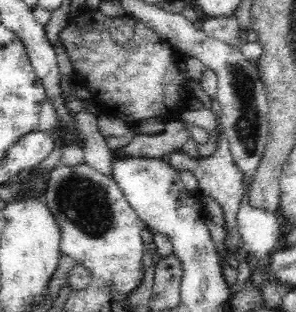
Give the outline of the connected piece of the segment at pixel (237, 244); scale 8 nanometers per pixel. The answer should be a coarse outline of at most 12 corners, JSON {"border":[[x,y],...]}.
{"border":[[221,123],[213,155],[197,160],[178,150],[176,170],[191,171],[198,188],[222,207],[225,250],[246,249],[237,213],[244,175]]}

